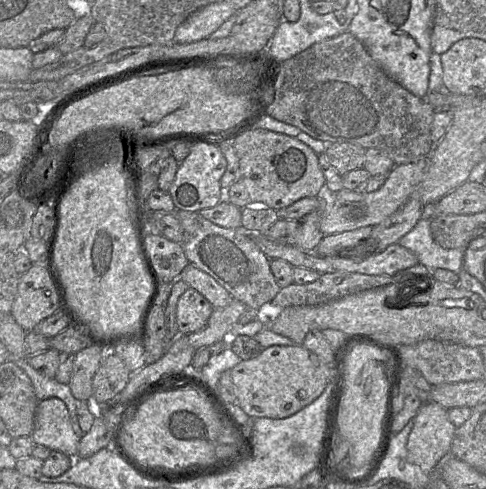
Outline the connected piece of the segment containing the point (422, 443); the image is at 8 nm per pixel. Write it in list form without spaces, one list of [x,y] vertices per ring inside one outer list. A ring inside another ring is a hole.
[[[428,401],[413,418],[414,425],[407,441],[408,461],[431,473],[442,458],[451,455],[456,427],[448,418],[448,409]]]

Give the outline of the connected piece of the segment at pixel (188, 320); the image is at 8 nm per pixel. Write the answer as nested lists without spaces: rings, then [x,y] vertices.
[[[188,288],[179,298],[176,322],[179,335],[188,335],[203,328],[214,308],[197,290]]]

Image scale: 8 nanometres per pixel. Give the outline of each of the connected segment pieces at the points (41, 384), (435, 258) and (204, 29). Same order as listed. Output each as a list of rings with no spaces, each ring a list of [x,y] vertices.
[[[27,358],[16,359],[15,363],[29,377],[35,390],[38,401],[48,398],[61,399],[69,412],[70,422],[75,434],[81,439],[85,434],[82,432],[76,413],[77,399],[71,393],[68,384],[57,382],[53,378],[48,378],[31,367]]]
[[[421,218],[414,228],[398,241],[398,244],[414,253],[418,264],[431,271],[442,268],[460,273],[463,269],[464,248],[440,247],[431,236],[430,220]]]
[[[213,3],[190,15],[176,30],[175,43],[189,44],[209,37],[237,11],[228,3]]]

